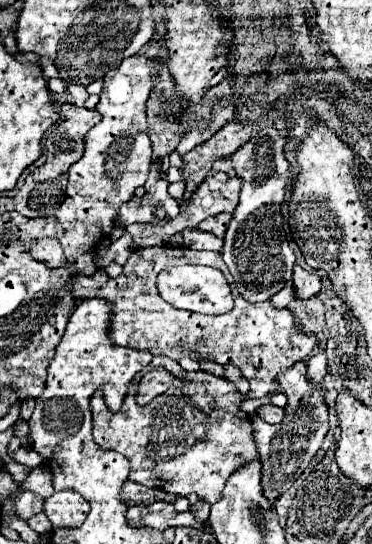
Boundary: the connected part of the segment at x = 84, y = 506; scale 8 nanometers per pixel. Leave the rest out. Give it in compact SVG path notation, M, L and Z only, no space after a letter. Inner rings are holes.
M61 490L45 498L43 512L53 522L53 526L75 528L81 526L89 514L89 502L85 502L85 498L81 498L81 494L75 490Z

